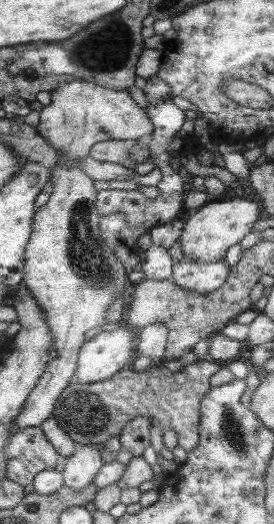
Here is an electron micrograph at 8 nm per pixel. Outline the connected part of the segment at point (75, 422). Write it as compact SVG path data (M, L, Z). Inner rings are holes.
M199 358L192 365L185 366L185 369L178 373L172 372L161 363L154 364L147 371L136 371L134 368L127 368L116 374L112 379L102 380L98 383L87 383L76 380L71 383L64 392L64 395L57 402L55 416L59 419L61 426L79 443L79 445L98 444L103 445L113 436L121 436L123 429L135 418L142 416L151 417L153 426L163 425L167 430L173 429L179 436L179 444L188 452L200 447L202 439L202 404L204 398L212 391L211 378L221 372L223 364L216 364L215 359Z

